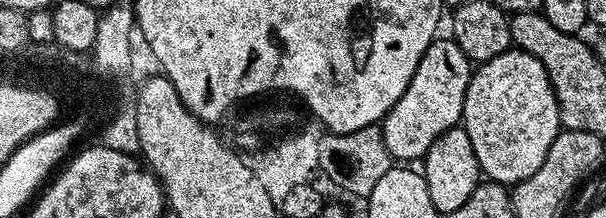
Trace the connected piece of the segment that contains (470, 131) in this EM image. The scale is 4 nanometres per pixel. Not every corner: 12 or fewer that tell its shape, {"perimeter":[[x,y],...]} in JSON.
{"perimeter":[[539,59],[472,70],[461,112],[482,174],[512,187],[562,132]]}

